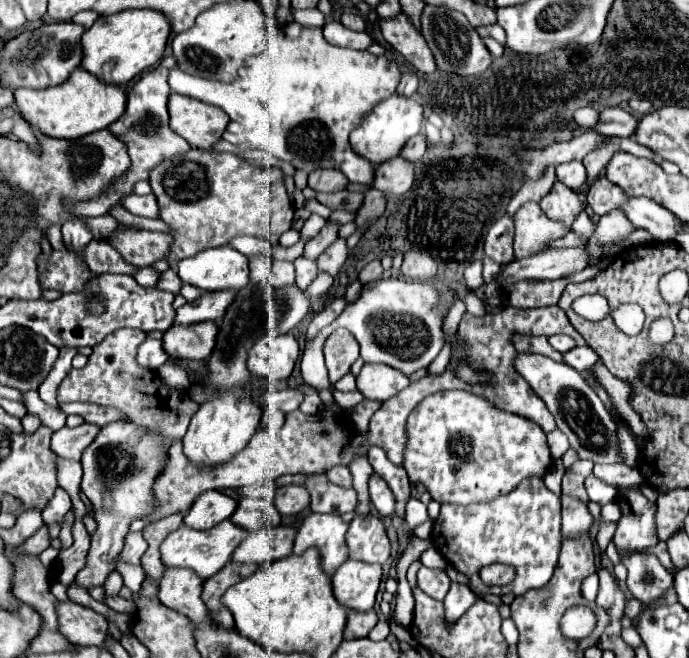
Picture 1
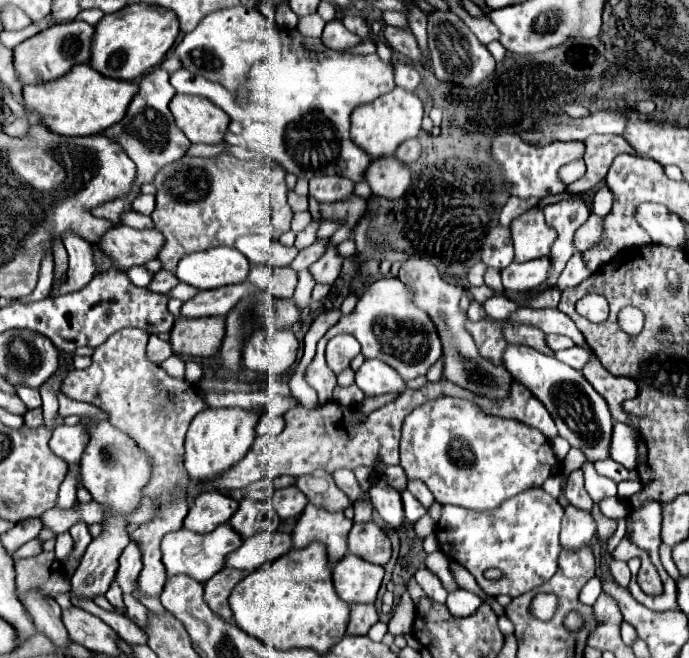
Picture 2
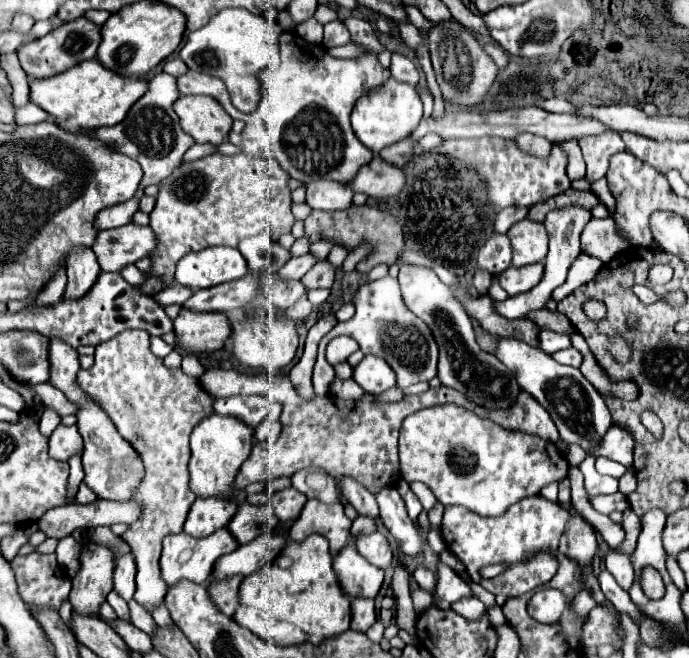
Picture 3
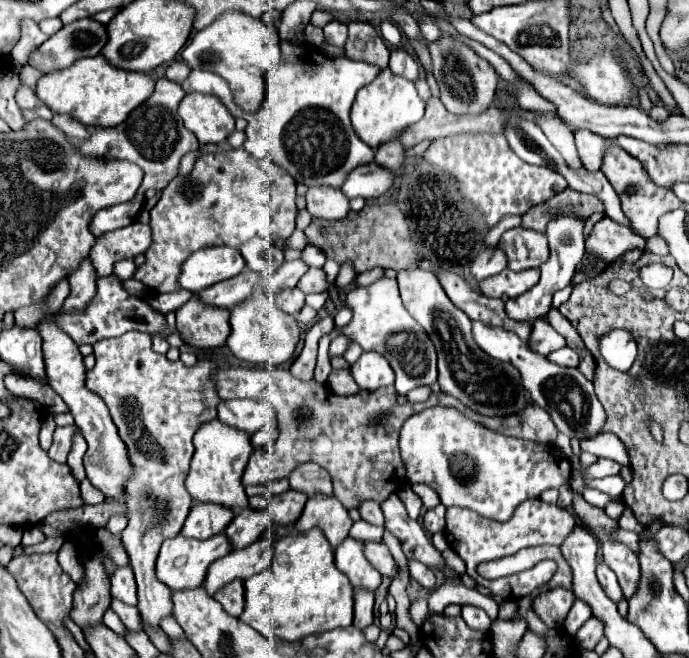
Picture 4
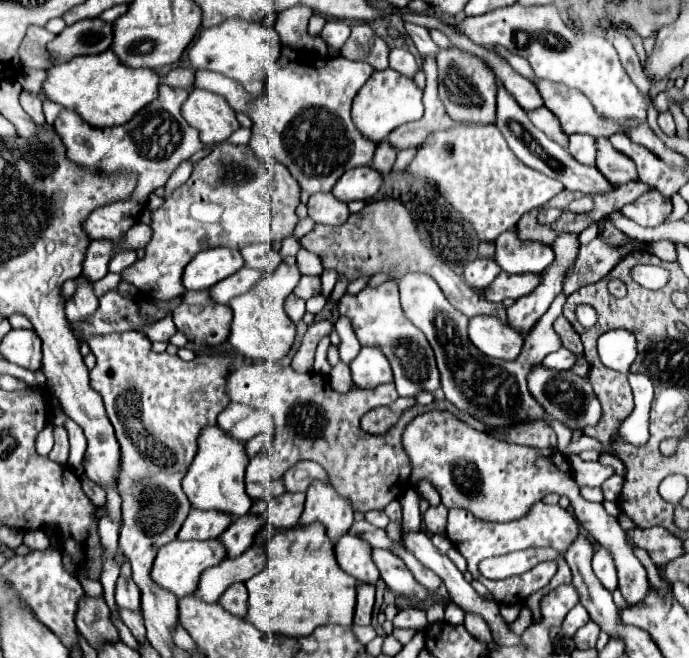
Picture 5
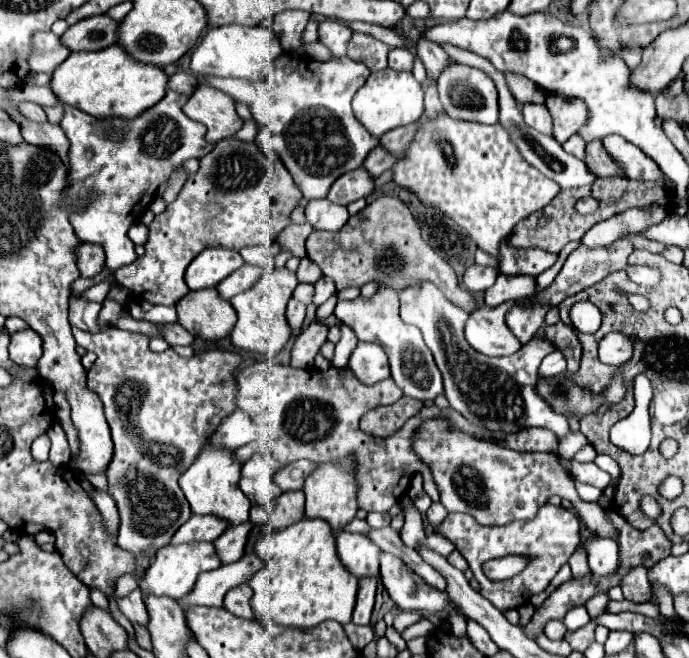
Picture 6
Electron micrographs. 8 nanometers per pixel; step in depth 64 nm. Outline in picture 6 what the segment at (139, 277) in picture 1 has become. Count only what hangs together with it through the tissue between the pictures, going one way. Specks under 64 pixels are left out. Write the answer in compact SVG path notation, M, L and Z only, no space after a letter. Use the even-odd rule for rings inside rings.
M168 90L158 104L144 110L134 120L96 120L74 106L64 106L60 128L64 128L64 134L70 140L68 194L72 198L82 198L88 192L94 192L94 200L82 212L72 214L70 222L80 240L104 246L106 266L110 272L116 272L136 260L132 240L126 232L132 222L140 220L140 212L150 206L158 186L188 158L202 158L212 150L212 146L204 140L206 128L192 122L182 112L186 100L188 98L184 94ZM110 130L124 132L124 138L120 142L112 142L106 136Z

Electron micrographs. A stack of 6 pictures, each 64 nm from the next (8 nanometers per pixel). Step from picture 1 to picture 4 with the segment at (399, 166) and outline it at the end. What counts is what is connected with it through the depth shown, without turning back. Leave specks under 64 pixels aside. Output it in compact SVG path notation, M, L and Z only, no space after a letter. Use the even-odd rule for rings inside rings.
M370 162L350 172L348 180L342 186L342 192L348 198L378 198L392 188L394 178L394 172L388 172L388 168L380 168L380 164Z

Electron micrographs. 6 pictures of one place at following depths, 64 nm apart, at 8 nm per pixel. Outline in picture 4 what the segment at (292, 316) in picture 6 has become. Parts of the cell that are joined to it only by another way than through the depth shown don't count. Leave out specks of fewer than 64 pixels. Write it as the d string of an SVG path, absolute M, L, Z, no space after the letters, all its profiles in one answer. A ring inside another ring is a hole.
M288 288L276 294L276 306L288 314L296 314L304 306L304 294L300 288Z

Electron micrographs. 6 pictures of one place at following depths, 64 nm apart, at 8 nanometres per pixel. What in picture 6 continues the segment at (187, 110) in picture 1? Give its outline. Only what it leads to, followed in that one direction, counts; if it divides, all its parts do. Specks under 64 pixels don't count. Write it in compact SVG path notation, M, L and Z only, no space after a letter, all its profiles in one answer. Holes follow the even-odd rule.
M204 84L194 90L182 110L190 120L206 126L206 138L210 144L234 136L244 124L236 114L234 100L228 98L228 94Z

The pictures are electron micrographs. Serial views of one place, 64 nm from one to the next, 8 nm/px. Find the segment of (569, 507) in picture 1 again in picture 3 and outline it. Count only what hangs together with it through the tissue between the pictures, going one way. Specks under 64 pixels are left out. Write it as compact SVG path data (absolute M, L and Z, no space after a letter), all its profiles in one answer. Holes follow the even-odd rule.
M570 512L568 528L564 530L564 534L560 538L560 548L558 550L580 562L582 572L586 576L584 588L590 590L596 596L598 604L608 604L606 596L600 590L598 578L592 572L592 558L594 558L596 548L598 548L598 542L596 542L596 530L594 530L594 526L590 522L586 522L580 514Z

